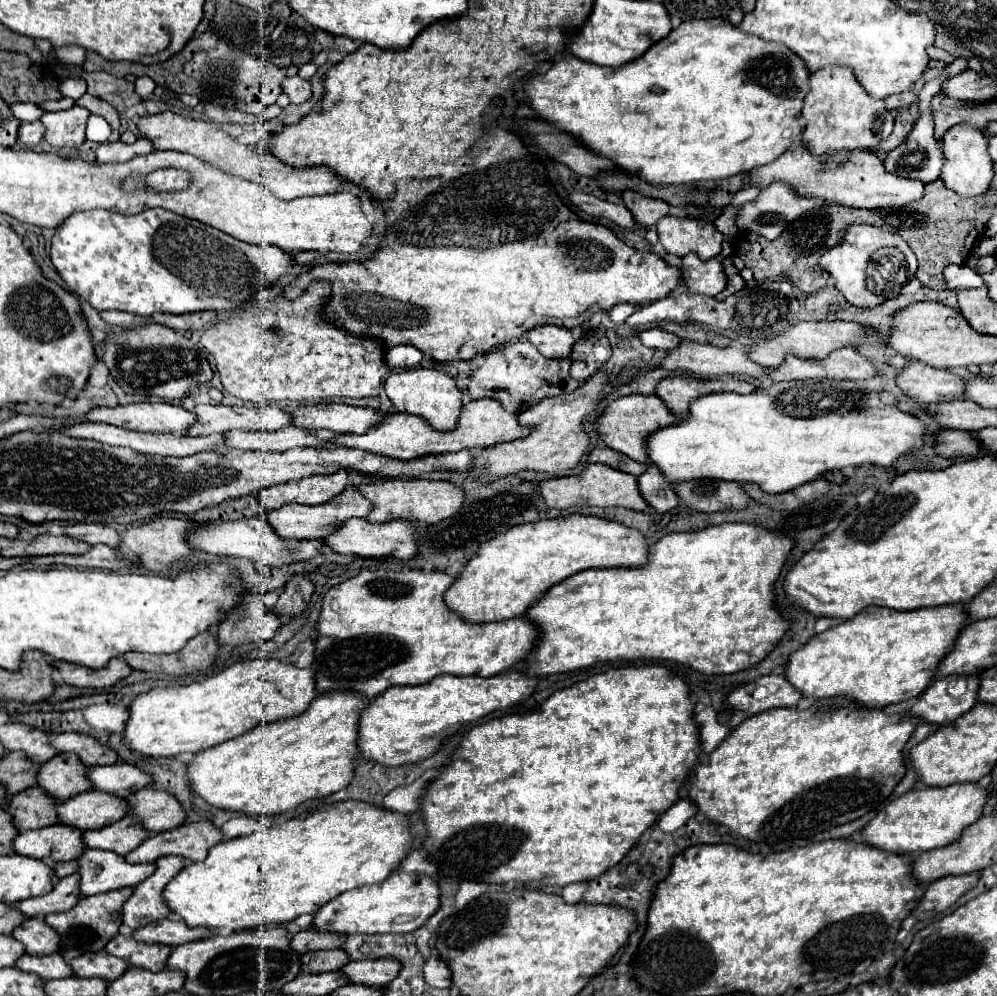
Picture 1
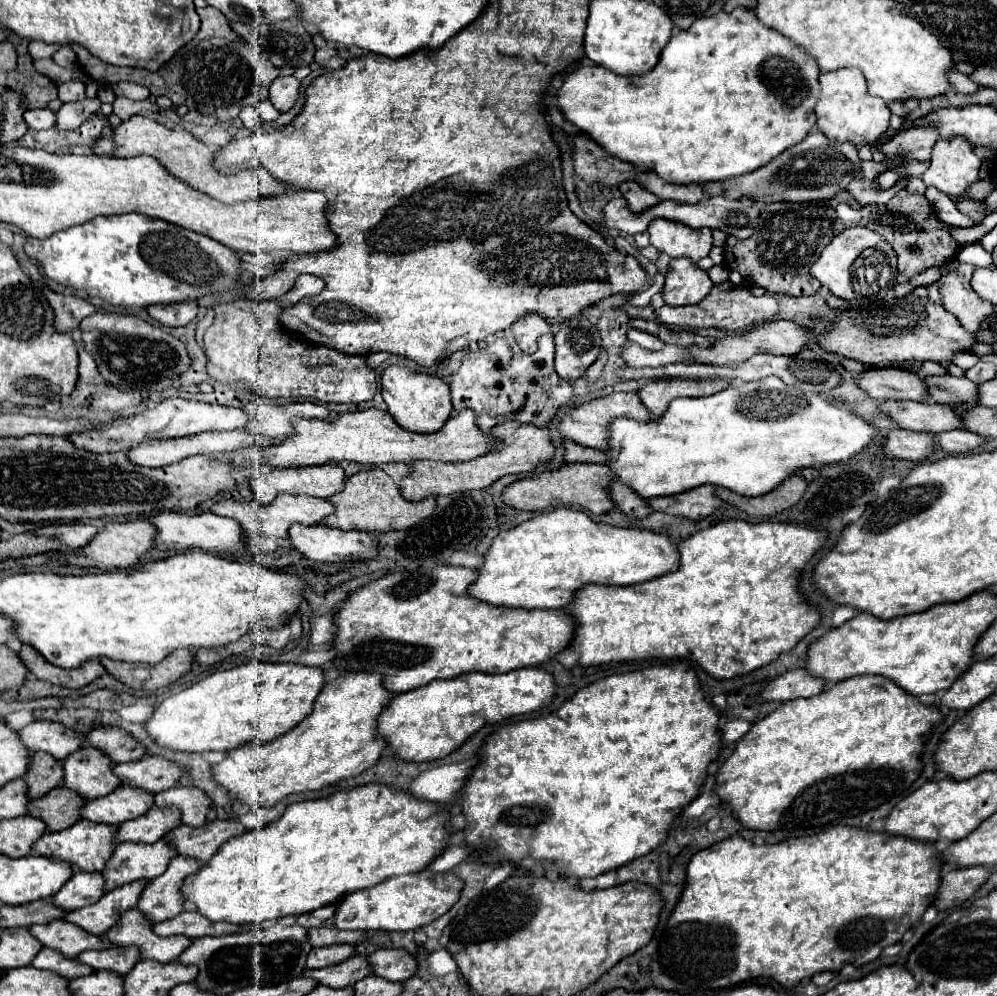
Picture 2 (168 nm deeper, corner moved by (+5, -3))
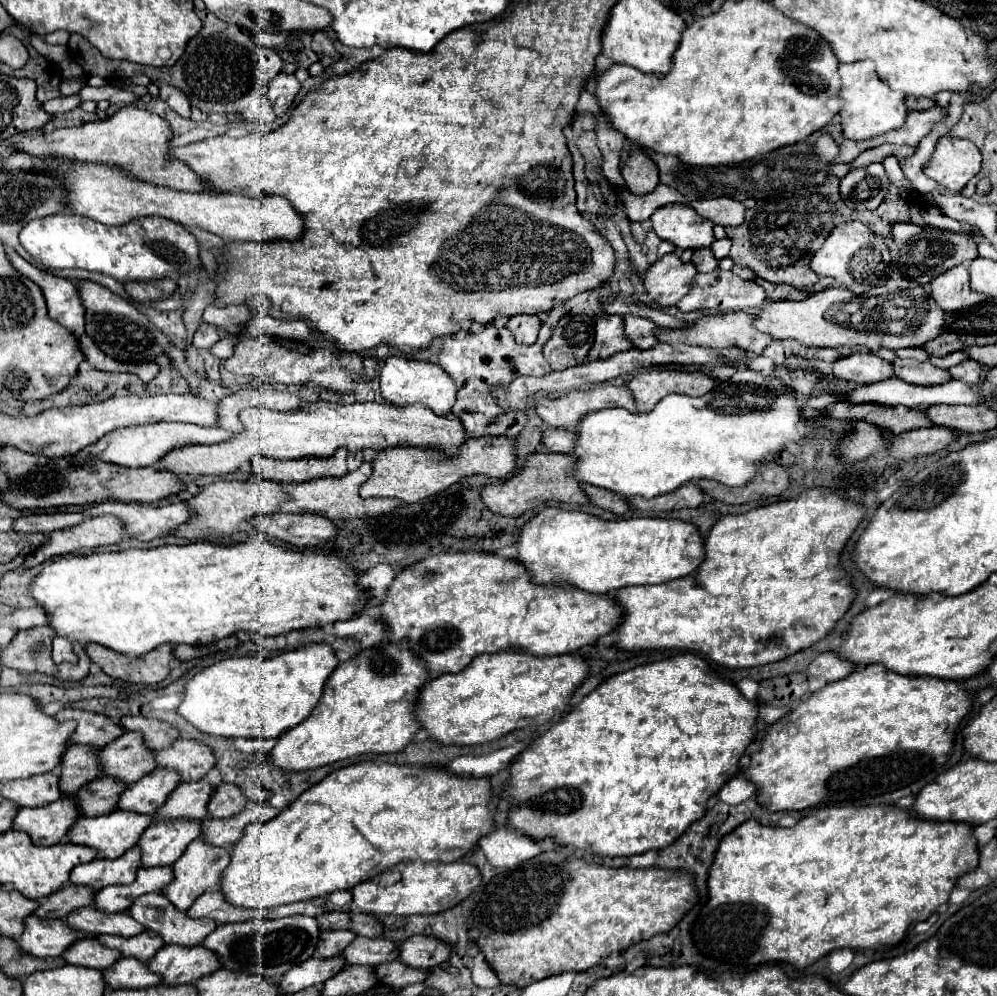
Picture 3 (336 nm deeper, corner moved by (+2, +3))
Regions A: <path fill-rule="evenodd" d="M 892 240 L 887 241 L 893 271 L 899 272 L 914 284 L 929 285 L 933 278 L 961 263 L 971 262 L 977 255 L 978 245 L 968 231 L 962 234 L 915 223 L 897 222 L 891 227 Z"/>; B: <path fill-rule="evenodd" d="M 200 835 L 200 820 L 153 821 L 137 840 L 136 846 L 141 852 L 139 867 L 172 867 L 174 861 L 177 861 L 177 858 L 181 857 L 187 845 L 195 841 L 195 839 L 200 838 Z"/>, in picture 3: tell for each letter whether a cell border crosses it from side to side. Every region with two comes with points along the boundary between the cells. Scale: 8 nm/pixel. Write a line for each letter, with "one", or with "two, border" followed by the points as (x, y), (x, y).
A: one
B: one

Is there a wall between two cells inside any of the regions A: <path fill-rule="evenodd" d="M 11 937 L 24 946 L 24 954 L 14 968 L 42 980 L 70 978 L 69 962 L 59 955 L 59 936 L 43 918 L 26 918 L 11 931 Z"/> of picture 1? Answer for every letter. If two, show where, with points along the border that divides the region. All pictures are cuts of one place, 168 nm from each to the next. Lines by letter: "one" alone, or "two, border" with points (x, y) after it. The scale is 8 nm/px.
A: two, border (57, 953), (53, 952), (45, 955), (24, 954)

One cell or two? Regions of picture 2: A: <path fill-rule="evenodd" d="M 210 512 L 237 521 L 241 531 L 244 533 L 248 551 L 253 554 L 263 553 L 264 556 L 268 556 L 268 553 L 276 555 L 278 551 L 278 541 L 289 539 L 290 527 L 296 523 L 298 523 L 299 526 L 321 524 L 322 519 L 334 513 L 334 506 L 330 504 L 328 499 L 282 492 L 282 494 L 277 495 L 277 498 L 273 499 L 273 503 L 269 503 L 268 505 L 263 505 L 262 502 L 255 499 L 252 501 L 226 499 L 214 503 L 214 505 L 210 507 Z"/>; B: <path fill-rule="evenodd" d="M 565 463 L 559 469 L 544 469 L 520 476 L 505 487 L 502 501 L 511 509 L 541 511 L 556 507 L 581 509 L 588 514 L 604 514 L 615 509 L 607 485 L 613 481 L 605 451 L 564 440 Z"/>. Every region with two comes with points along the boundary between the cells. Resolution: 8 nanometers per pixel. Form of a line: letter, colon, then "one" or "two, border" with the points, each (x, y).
A: one
B: two, border (565, 462), (586, 462), (606, 464)

